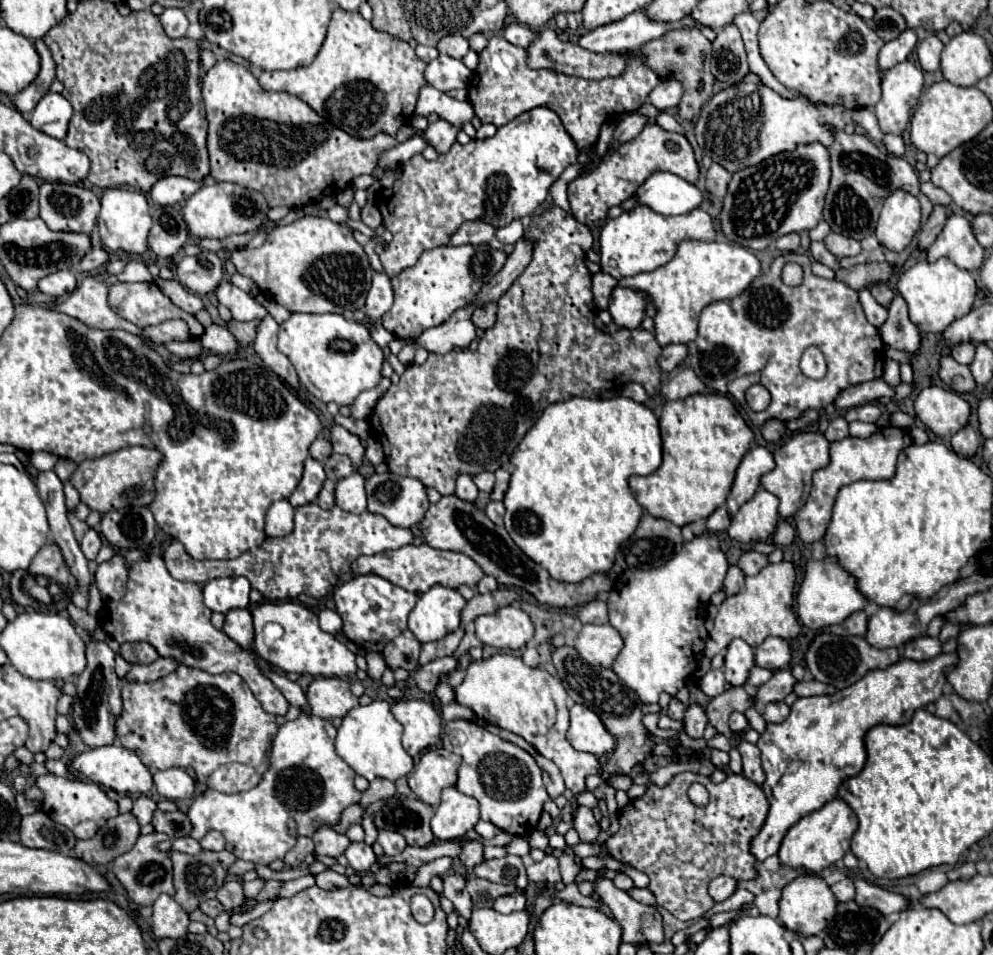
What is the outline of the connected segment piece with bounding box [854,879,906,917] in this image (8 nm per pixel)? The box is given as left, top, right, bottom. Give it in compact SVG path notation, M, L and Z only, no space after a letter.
M854 879L856 885L856 905L860 907L872 907L882 915L892 915L892 913L900 913L906 907L906 899L898 893L890 893L878 885L866 883L864 879Z

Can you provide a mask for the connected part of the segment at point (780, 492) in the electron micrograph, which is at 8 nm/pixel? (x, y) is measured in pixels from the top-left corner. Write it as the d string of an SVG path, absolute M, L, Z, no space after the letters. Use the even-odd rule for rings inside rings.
M808 431L808 433L796 433L792 439L788 439L784 445L780 445L776 451L774 451L774 461L776 461L776 467L762 475L760 479L760 485L770 491L772 495L778 497L780 501L780 515L784 519L792 517L796 511L800 511L808 499L808 493L812 489L812 473L820 467L826 467L830 457L828 457L828 441L824 439L822 433L814 433L814 431Z

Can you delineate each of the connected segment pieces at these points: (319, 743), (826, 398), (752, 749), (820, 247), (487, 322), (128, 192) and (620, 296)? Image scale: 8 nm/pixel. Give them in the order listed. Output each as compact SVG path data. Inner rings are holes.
M300 715L294 721L286 721L270 749L270 767L264 771L260 783L244 793L218 793L204 791L194 799L188 809L192 823L192 839L202 839L208 831L220 831L226 839L228 851L238 859L268 865L274 859L282 859L294 845L296 837L312 837L316 829L336 823L340 811L360 801L360 791L354 789L354 771L346 765L334 749L336 727L332 721L316 715ZM294 819L296 835L290 833L288 821Z
M794 251L778 255L770 269L758 275L738 297L714 301L704 307L698 339L694 347L690 347L690 367L706 387L710 381L718 381L720 387L724 387L738 377L754 375L754 383L762 383L770 391L770 407L754 413L746 405L742 389L736 401L742 405L748 419L760 427L768 419L792 421L808 409L822 409L830 405L844 387L880 377L884 369L882 347L884 343L878 329L868 323L860 307L858 293L836 279L816 277L810 271L810 257ZM788 261L800 263L804 269L804 281L798 287L786 287L780 281L780 271ZM810 345L824 353L828 373L822 381L802 375L798 367L804 349ZM764 369L766 373L760 373Z
M742 741L738 745L738 751L742 755L742 775L750 781L754 781L756 785L764 783L764 769L760 765L760 749L748 741Z
M812 241L812 245L810 245L810 255L812 255L816 261L820 261L820 263L824 263L824 265L832 267L834 271L838 271L838 269L840 269L838 257L836 257L836 255L832 255L832 253L826 249L826 245L824 245L822 241Z
M490 301L490 303L486 303L486 305L478 305L476 309L474 309L474 313L472 313L472 323L476 325L476 327L480 327L480 329L488 329L488 327L492 327L492 323L496 321L496 309L498 309L498 305L494 303L494 301Z
M110 187L104 191L100 201L102 201L102 211L98 215L98 229L100 229L102 243L112 251L122 249L128 253L144 253L148 249L146 237L152 227L150 207L144 193L134 189L124 189L124 187Z
M616 287L612 291L608 311L610 311L616 327L638 329L644 319L646 305L648 305L648 299L642 293L636 293L636 291L624 289L624 287Z

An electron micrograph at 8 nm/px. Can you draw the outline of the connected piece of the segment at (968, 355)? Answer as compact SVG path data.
M958 343L958 345L952 347L952 357L954 357L958 363L970 365L972 359L974 359L974 351L976 351L976 345L974 345L974 343Z

